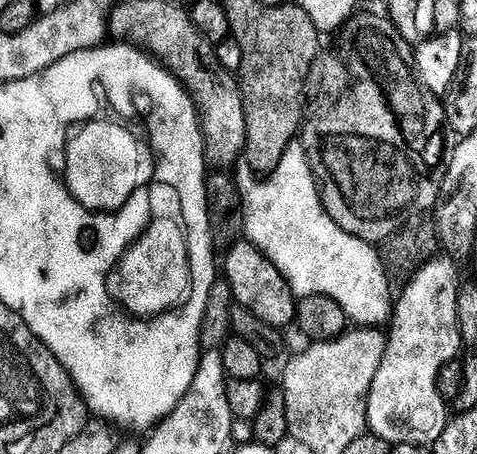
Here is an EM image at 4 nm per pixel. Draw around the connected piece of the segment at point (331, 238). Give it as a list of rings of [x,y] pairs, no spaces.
[[[298,149],[291,150],[269,178],[254,182],[250,187],[239,188],[243,236],[275,265],[289,283],[295,298],[328,295],[345,307],[351,306],[350,303],[368,303],[369,326],[378,325],[378,315],[387,320],[392,311],[392,296],[379,250],[373,244],[340,229],[326,214],[319,200],[317,182],[307,154]]]

